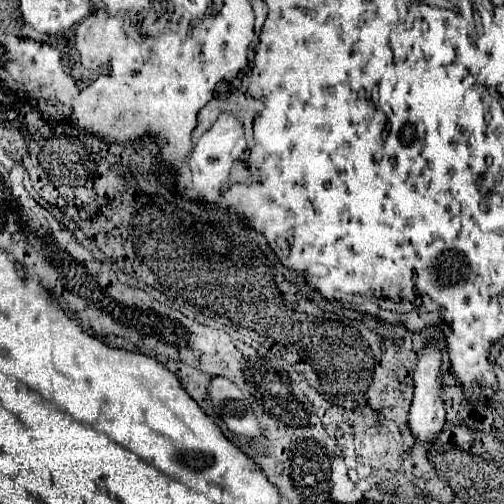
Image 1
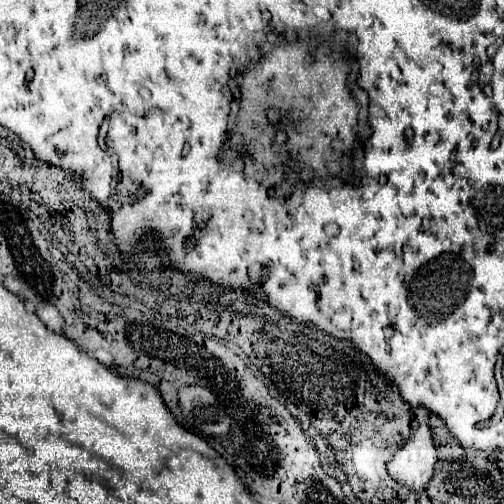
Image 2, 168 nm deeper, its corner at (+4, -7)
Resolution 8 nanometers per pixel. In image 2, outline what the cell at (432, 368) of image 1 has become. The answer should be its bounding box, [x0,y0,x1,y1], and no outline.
[388,424,438,492]

